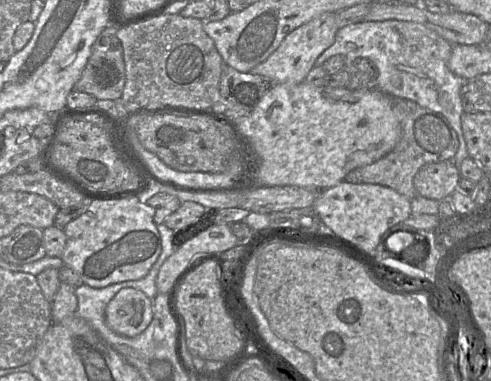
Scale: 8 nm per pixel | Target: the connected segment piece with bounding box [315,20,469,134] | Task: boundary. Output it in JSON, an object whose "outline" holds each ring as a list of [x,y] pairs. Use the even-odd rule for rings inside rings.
{"outline":[[[362,21],[339,29],[334,43],[317,58],[315,65],[322,66],[334,55],[344,55],[347,59],[367,58],[378,69],[378,89],[441,113],[458,134],[458,130],[462,130],[461,116],[465,112],[460,91],[469,80],[455,75],[448,68],[452,48],[453,44],[419,23]]]}

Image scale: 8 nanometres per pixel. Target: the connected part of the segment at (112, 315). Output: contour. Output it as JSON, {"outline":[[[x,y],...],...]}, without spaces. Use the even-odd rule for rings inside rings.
{"outline":[[[122,288],[105,308],[105,319],[116,333],[134,337],[142,333],[153,319],[152,300],[134,288]]]}

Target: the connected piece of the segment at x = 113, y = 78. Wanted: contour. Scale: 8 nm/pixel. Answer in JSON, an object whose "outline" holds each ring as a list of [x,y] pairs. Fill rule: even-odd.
{"outline":[[[108,24],[95,40],[88,62],[74,90],[93,95],[97,100],[116,100],[121,98],[125,82],[123,47],[117,37],[117,28]]]}

